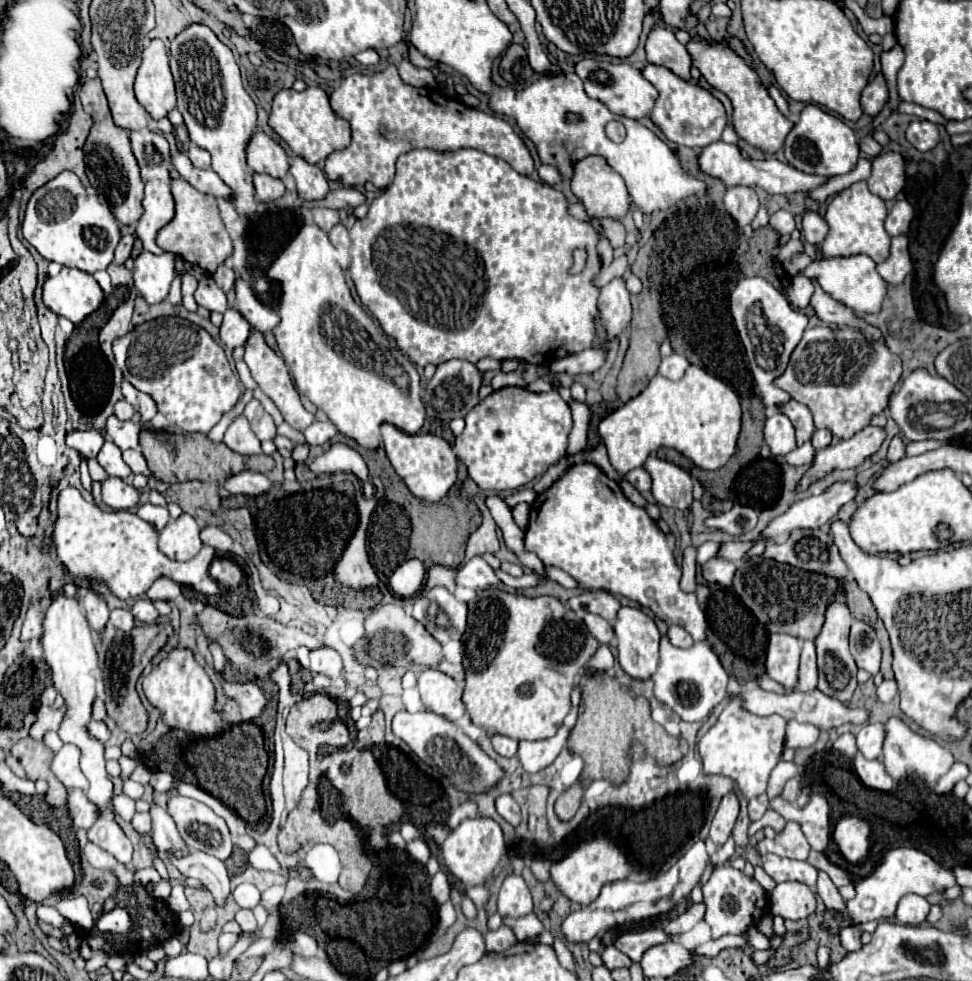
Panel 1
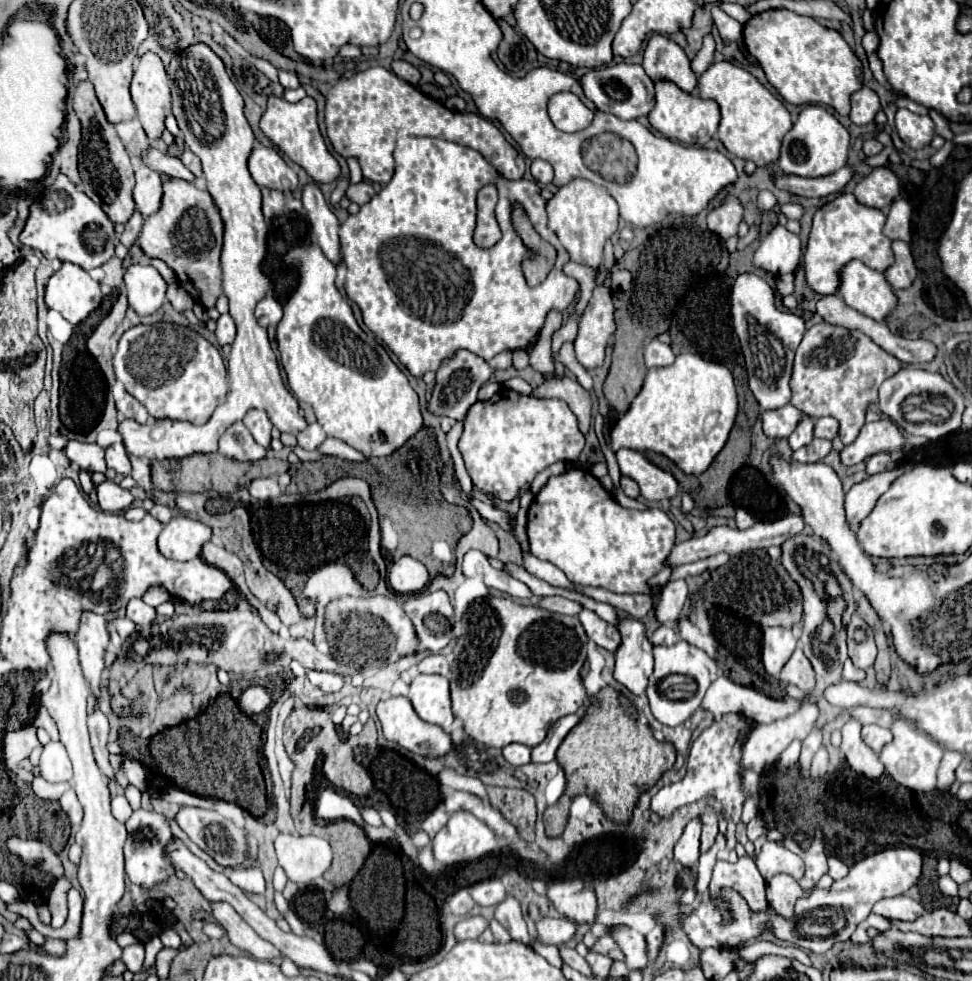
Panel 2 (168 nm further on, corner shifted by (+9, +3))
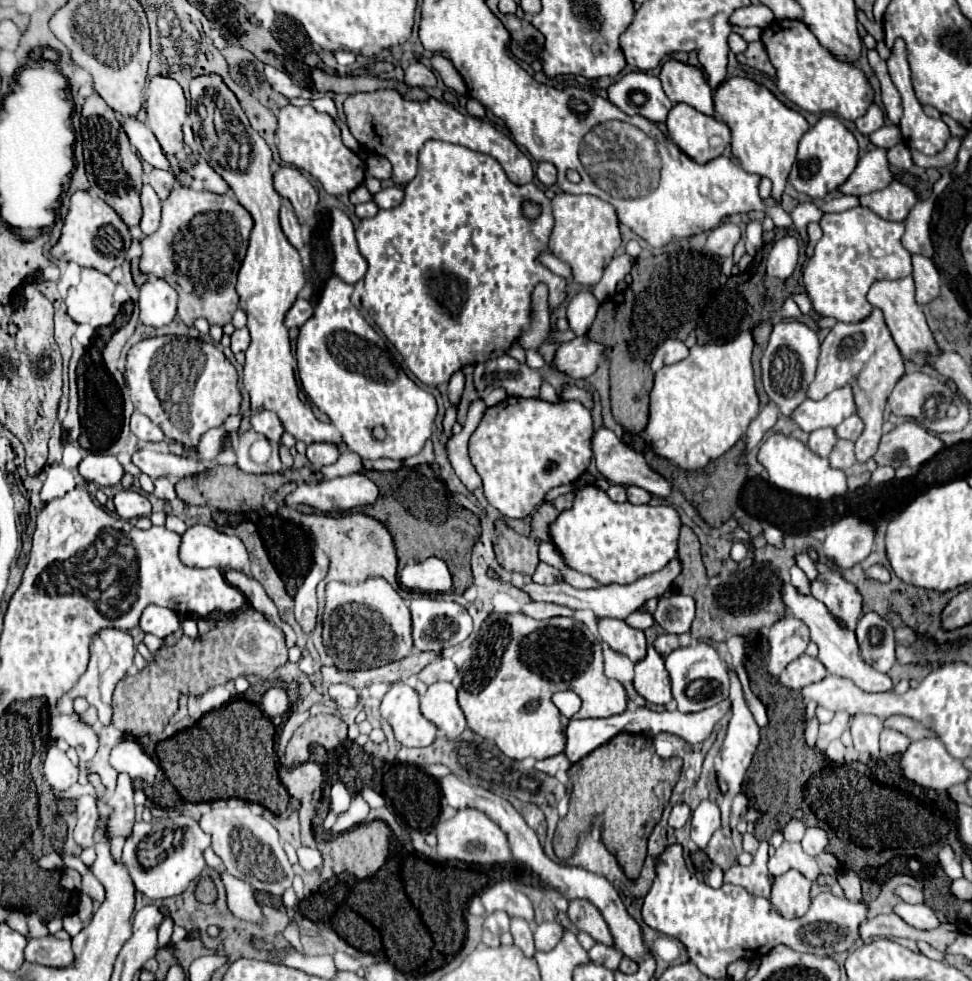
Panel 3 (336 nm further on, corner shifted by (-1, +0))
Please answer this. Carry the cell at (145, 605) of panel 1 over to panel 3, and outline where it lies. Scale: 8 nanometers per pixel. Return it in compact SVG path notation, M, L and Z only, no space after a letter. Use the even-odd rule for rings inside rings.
M147 606L143 616L141 616L141 630L145 634L153 634L157 638L165 638L169 634L173 634L179 628L179 616L169 610L169 608L161 608L161 606Z

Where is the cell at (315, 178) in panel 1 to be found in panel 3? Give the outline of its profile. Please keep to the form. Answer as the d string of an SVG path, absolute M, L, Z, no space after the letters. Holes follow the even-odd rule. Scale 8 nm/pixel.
M331 210L331 244L335 252L333 274L336 276L329 278L327 290L321 292L321 298L315 304L313 318L301 326L297 338L297 364L303 390L311 404L325 412L337 426L347 448L361 458L411 458L419 454L431 438L437 402L431 392L419 388L401 368L389 362L385 340L353 306L353 286L349 284L355 284L365 276L367 260L357 248L351 220L341 210ZM373 426L385 428L385 440L379 442L373 438Z

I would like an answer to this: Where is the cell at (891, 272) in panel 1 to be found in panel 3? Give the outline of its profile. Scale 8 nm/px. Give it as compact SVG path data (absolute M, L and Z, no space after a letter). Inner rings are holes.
M919 254L913 256L913 278L915 278L915 286L917 286L917 302L921 306L929 304L931 300L935 300L939 296L941 276L929 258L919 256Z

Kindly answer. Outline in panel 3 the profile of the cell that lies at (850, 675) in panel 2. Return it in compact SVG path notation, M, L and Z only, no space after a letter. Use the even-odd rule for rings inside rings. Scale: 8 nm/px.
M787 578L783 580L783 586L781 586L781 598L783 598L783 604L785 604L787 612L797 616L799 620L803 620L809 626L811 642L815 642L817 648L819 648L819 656L817 658L823 662L823 666L825 666L829 674L851 680L863 692L875 694L875 692L891 692L893 690L893 682L891 682L891 678L887 674L877 672L875 668L867 666L867 662L863 662L863 658L859 654L855 632L847 630L847 626L843 626L839 622L839 618L835 618L835 614L831 614L827 610L827 606L823 606L811 594L801 594L793 584L789 584Z

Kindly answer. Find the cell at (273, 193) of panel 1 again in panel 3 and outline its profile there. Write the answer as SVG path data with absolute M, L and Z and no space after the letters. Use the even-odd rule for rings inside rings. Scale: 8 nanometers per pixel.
M281 206L281 228L287 236L287 240L295 246L295 248L303 248L305 242L303 242L303 234L301 234L301 224L293 212L291 206Z

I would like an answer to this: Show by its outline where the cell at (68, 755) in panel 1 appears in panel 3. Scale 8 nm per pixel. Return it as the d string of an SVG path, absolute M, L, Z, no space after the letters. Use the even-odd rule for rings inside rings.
M49 748L45 758L45 780L55 790L67 790L77 782L77 768L59 748Z

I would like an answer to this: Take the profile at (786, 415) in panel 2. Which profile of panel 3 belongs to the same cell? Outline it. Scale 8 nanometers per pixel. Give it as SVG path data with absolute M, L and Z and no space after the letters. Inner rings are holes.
M843 386L827 394L823 400L807 398L793 412L793 422L805 432L813 432L827 426L835 428L853 412L855 412L855 400L853 400L851 386Z

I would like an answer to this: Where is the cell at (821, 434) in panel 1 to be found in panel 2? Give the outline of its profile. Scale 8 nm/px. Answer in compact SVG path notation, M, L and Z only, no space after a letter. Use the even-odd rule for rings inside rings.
M821 417L815 421L813 435L819 439L833 439L837 435L837 429L839 429L839 425L833 417Z

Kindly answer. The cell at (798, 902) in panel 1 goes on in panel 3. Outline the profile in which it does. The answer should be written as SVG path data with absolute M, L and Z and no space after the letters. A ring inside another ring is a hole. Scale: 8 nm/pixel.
M789 870L773 878L769 902L783 918L803 916L809 908L809 888L811 882L797 870Z

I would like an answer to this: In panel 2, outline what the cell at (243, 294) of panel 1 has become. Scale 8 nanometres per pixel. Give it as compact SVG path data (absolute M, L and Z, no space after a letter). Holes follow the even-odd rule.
M267 295L265 299L261 299L261 303L257 303L255 315L257 315L257 321L261 323L261 327L277 325L283 315L283 307L273 295Z

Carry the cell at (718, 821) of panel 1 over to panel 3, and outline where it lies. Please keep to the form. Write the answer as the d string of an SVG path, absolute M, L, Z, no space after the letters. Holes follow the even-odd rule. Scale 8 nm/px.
M717 830L717 832L711 836L705 852L707 852L707 856L711 858L711 862L717 864L717 866L721 866L723 870L729 870L729 868L737 862L735 846L733 846L731 838L729 838L723 830Z

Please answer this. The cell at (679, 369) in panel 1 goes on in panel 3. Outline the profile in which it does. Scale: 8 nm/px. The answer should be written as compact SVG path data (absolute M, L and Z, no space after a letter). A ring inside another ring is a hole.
M669 338L657 348L657 352L653 356L653 362L651 362L651 370L657 372L659 368L663 368L667 364L675 364L675 362L687 358L687 356L689 356L689 348L685 346L685 342Z

